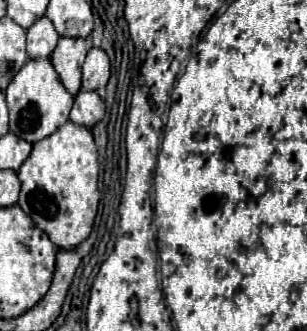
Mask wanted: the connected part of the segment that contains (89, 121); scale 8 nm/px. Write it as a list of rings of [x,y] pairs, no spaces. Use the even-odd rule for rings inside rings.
[[[81,90],[75,96],[75,104],[73,104],[71,116],[69,116],[71,122],[91,130],[95,124],[101,122],[103,116],[105,116],[105,104],[103,104],[103,100],[99,98],[97,92]]]

